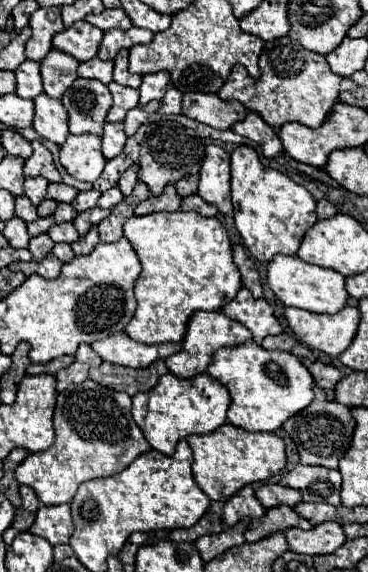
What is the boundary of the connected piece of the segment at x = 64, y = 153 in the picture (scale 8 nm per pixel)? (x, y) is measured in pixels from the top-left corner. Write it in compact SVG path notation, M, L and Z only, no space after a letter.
M69 134L61 146L59 160L67 174L83 182L95 182L107 162L101 154L101 138L95 134Z

